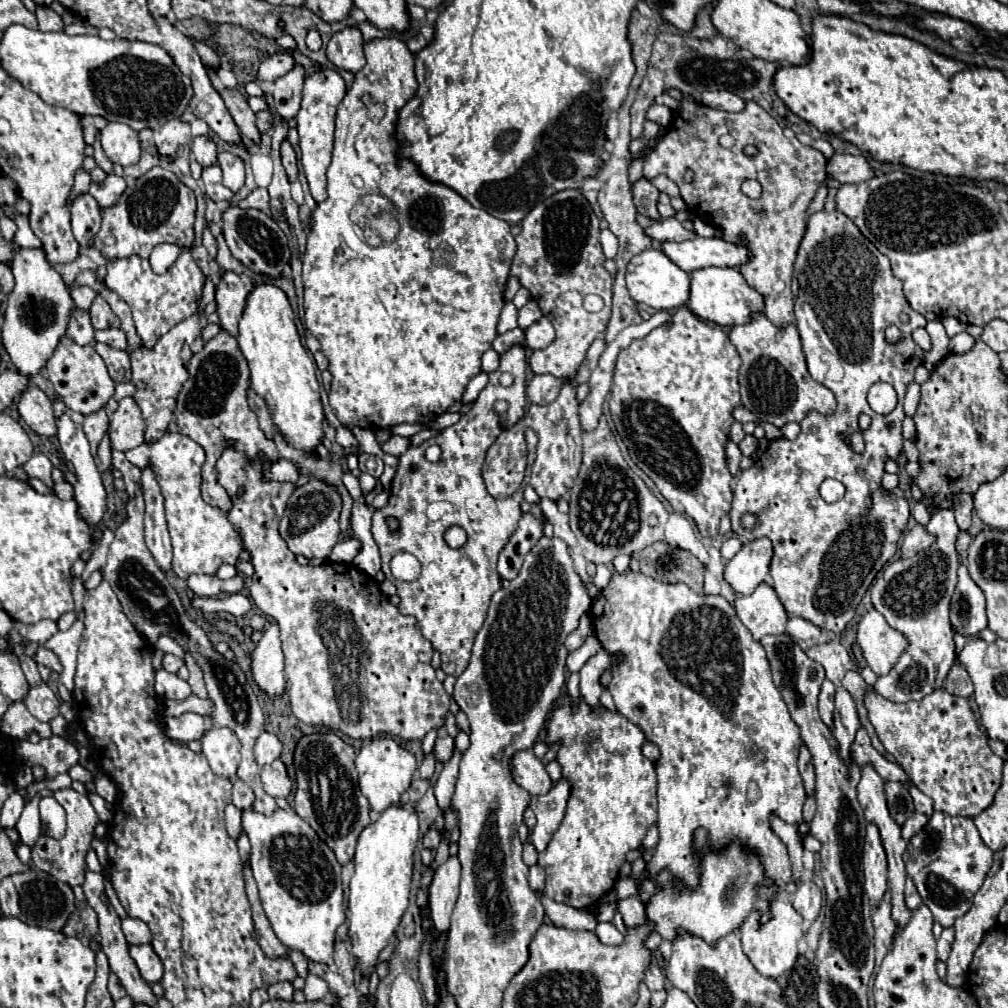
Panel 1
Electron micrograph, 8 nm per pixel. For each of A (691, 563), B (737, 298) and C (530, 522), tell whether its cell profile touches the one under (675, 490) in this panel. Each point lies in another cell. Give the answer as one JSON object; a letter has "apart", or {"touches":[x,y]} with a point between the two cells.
{"A":"apart","B":{"touches":[704,319]},"C":"apart"}

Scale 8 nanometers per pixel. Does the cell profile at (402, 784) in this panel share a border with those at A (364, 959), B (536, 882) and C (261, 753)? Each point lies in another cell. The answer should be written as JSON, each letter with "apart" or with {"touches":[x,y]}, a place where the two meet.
{"A":{"touches":[390,804]},"B":"apart","C":"apart"}

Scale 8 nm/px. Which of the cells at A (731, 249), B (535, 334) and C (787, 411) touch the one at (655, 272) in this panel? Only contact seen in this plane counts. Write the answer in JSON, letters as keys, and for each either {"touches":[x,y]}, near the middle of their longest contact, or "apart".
{"A":{"touches":[673,261]},"B":"apart","C":"apart"}

